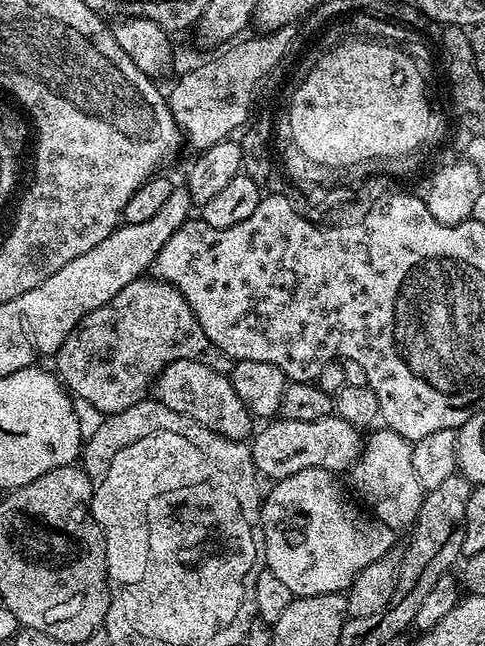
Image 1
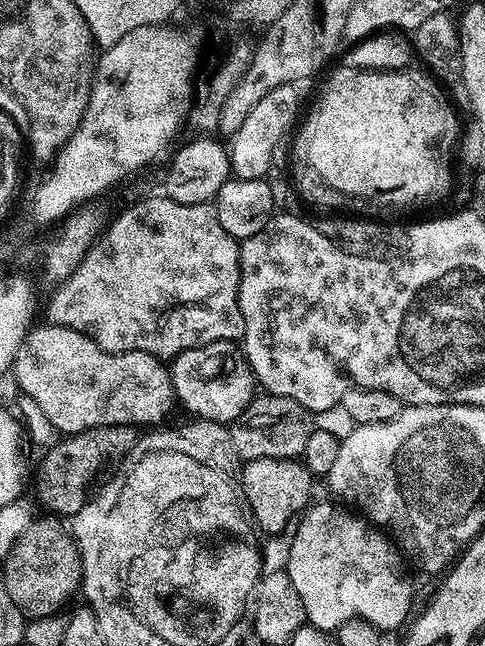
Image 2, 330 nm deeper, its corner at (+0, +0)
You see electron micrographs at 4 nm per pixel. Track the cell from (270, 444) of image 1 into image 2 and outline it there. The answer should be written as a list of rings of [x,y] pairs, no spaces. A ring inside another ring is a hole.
[[[254,458],[242,468],[244,496],[252,510],[252,516],[259,531],[280,532],[291,525],[309,507],[314,477],[299,459]]]

